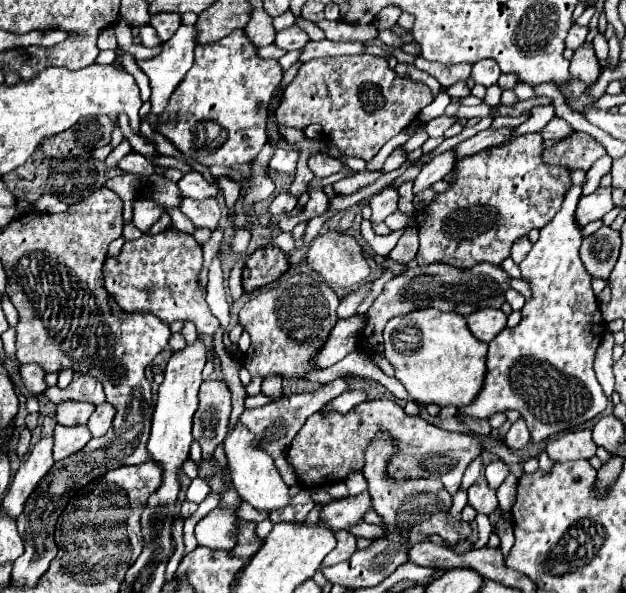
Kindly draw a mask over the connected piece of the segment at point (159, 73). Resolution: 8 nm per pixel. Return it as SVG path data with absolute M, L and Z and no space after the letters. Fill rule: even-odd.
M180 27L168 41L162 43L160 55L146 61L136 61L136 65L150 79L150 87L152 87L150 111L156 117L162 115L172 91L186 77L188 69L194 63L194 47L196 47L194 31L196 31L194 27Z

